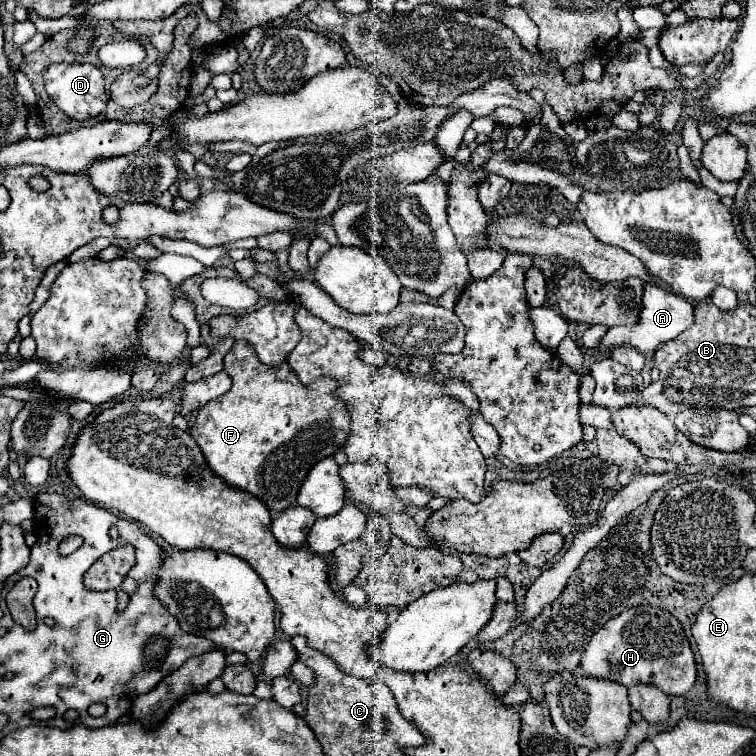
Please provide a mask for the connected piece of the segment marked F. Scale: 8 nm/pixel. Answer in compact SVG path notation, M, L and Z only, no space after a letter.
M248 341L234 343L230 353L224 357L224 371L232 379L230 391L224 393L226 399L216 399L204 405L196 415L190 435L202 447L202 453L214 473L224 477L224 481L230 481L230 485L264 499L270 511L278 513L296 501L296 493L308 471L320 459L332 457L344 447L350 435L350 405L336 395L338 383L332 377L318 377L310 385L302 385L286 361L276 367L258 361L254 345Z

